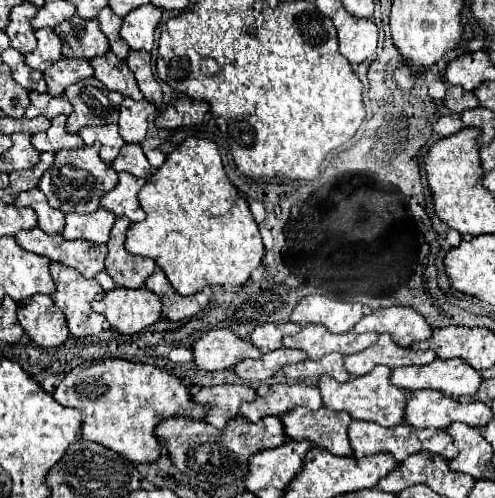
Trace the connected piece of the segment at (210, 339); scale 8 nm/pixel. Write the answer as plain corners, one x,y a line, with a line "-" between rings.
213,329
191,343
193,363
203,371
233,369
241,359
259,359
263,353
229,329

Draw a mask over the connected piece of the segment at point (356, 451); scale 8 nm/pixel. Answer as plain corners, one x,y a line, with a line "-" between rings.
351,421
349,425
349,443
353,449
353,457
367,457
367,455
375,455
375,453
389,453
395,457
395,461
405,461
409,455
419,453
419,451
427,451
427,453
435,453
445,457
447,461
451,461
451,457
455,457
455,443
451,441
451,437
447,437
447,433
443,429
407,429
407,425
397,425
397,427
379,427
375,423
369,421

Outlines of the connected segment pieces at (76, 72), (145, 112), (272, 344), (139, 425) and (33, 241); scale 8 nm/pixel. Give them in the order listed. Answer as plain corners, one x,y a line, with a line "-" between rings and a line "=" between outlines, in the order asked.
59,59
55,61
55,65
51,65
51,69
43,71
49,95
61,95
65,87
91,75
93,69
87,61
71,61
71,59
=
125,97
119,115
119,135
125,143
141,143
147,133
147,119
155,113
155,105
149,101
135,101
=
273,323
255,327
251,333
251,343
261,349
261,351
273,351
281,347
281,339
283,339
283,331
279,327
275,327
=
125,359
85,361
77,365
53,391
53,399
63,407
81,411
81,439
105,445
133,463
153,463
159,459
161,447
155,441
153,431
163,419
175,415
203,419
207,415
207,407
191,401
181,379
153,365
131,363
=
39,227
31,231
19,231
15,239
25,251
37,253
51,261
73,267
87,279
103,271
103,261
107,255
105,245
97,245
97,243
83,241
83,239
69,241
69,239
63,239
61,233
47,235

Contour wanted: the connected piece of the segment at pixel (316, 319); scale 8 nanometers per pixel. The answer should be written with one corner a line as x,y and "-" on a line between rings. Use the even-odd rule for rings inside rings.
309,295
295,305
289,321
299,325
315,323
327,327
331,333
347,333
361,317
363,317
361,303
345,303
329,299
325,295

